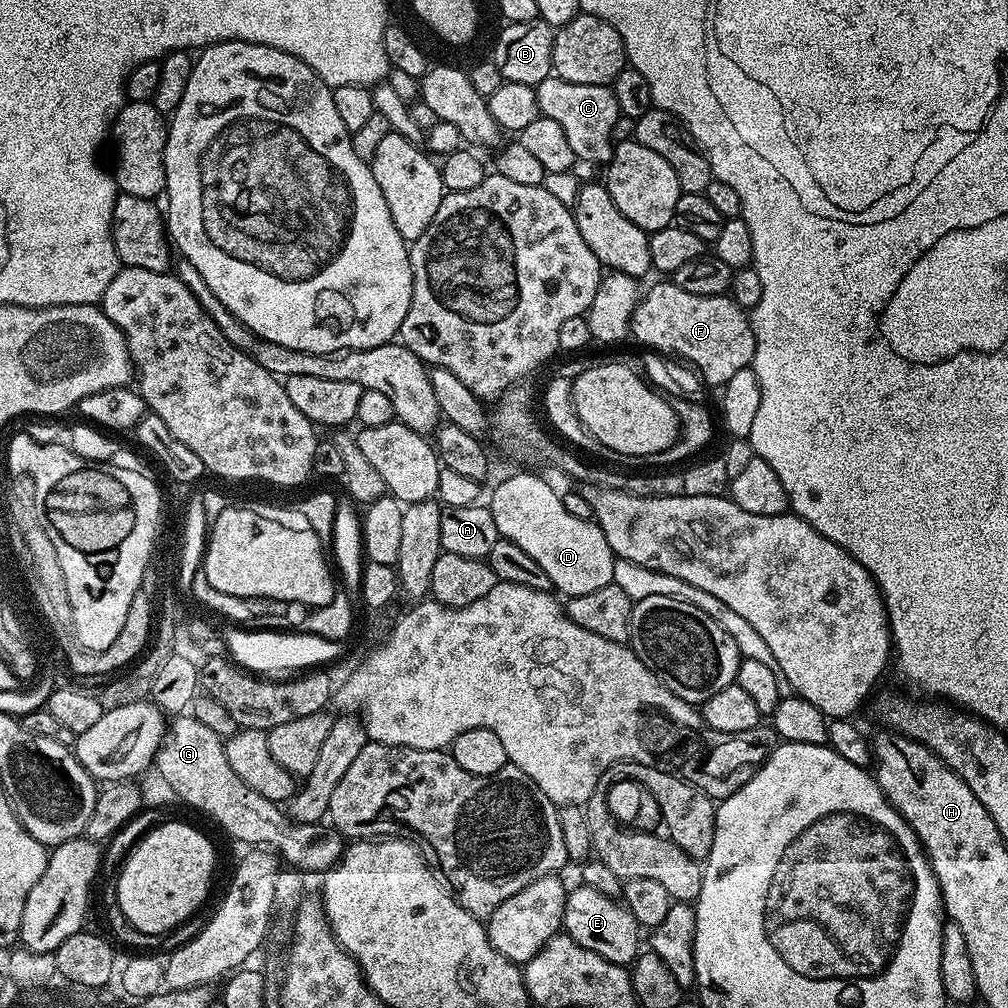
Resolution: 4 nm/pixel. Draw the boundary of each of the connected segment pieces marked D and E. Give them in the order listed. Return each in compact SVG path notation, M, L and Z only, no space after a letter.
M516 472L506 477L500 488L493 490L490 507L500 537L530 554L542 566L557 593L565 592L565 597L571 598L602 590L602 586L612 583L618 557L610 550L606 534L595 519L574 518L566 510L563 495L556 493L542 477L532 472Z
M587 886L579 887L573 887L566 898L563 931L570 938L574 938L578 946L586 946L586 950L594 950L594 954L615 964L631 965L642 951L640 923L617 897L600 894L598 890Z

